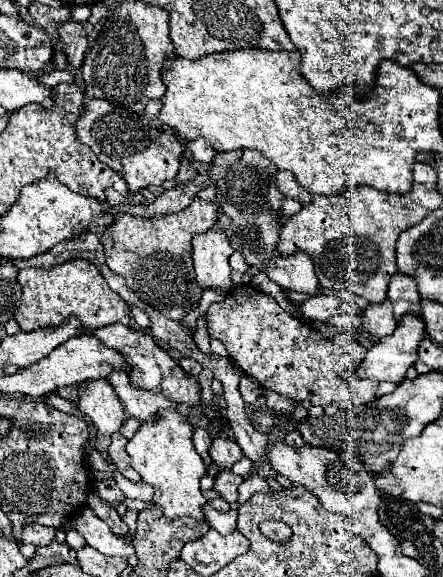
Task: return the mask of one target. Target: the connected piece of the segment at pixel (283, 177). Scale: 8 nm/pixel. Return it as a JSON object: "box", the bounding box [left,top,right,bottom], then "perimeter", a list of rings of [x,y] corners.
{"box":[278,170,312,204],"perimeter":[[[284,170],[278,172],[278,188],[286,198],[300,200],[302,204],[308,204],[312,200],[312,196],[294,180],[292,172],[284,172]]]}

